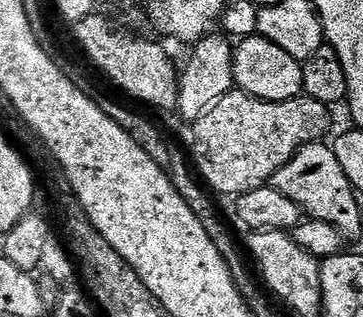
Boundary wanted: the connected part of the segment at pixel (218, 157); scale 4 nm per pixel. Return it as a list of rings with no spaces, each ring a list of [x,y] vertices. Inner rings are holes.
[[[235,87],[212,111],[193,121],[193,168],[215,194],[227,193],[234,199],[239,193],[256,191],[273,182],[274,173],[301,149],[325,138],[322,136],[330,129],[330,113],[327,105],[305,95],[291,101],[261,101]]]

